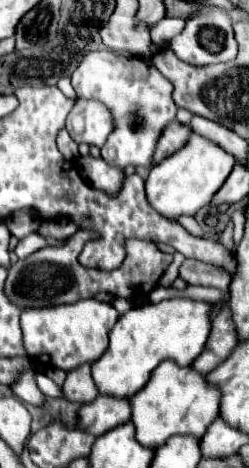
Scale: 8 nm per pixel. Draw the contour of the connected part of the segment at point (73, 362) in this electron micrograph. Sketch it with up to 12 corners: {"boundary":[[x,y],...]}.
{"boundary":[[110,303],[24,309],[32,359],[72,371],[106,351]]}

